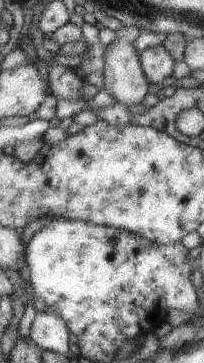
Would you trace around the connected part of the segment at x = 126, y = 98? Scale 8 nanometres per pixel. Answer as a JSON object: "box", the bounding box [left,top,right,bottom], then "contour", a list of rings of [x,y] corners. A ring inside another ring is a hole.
{"box":[103,26,151,107],"contour":[[[136,26],[120,28],[116,40],[110,43],[106,54],[105,82],[103,90],[130,107],[141,104],[150,93],[151,80],[144,70],[141,54],[138,55],[133,41],[142,34]]]}

